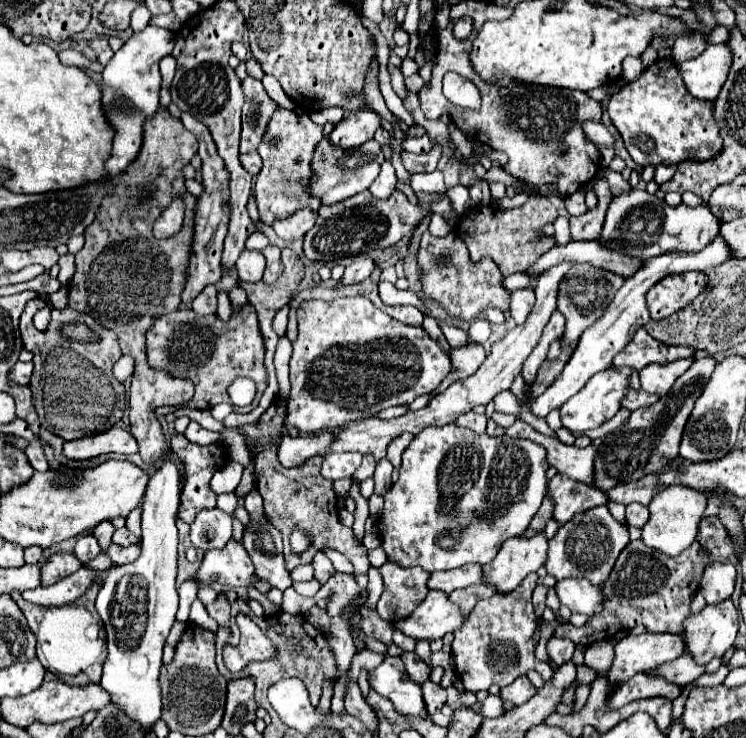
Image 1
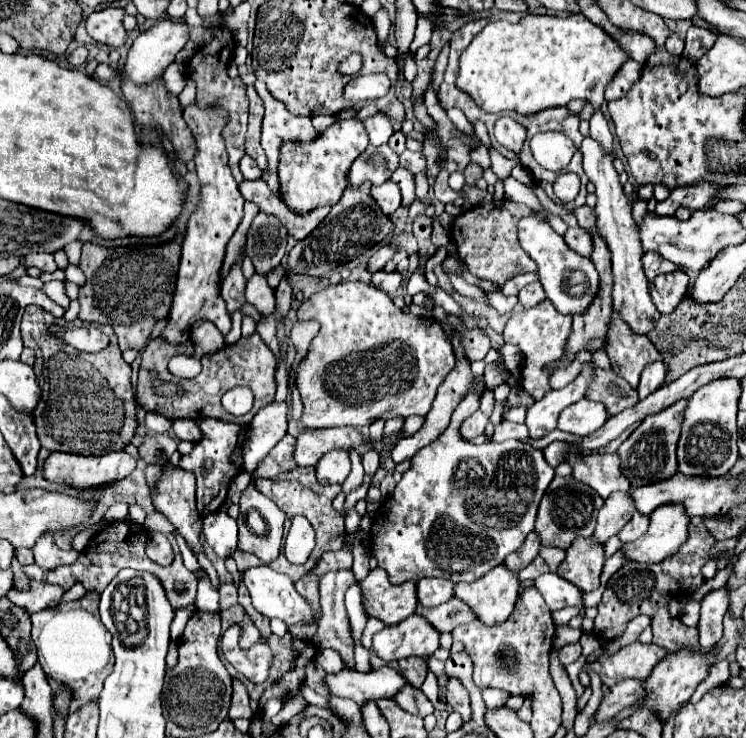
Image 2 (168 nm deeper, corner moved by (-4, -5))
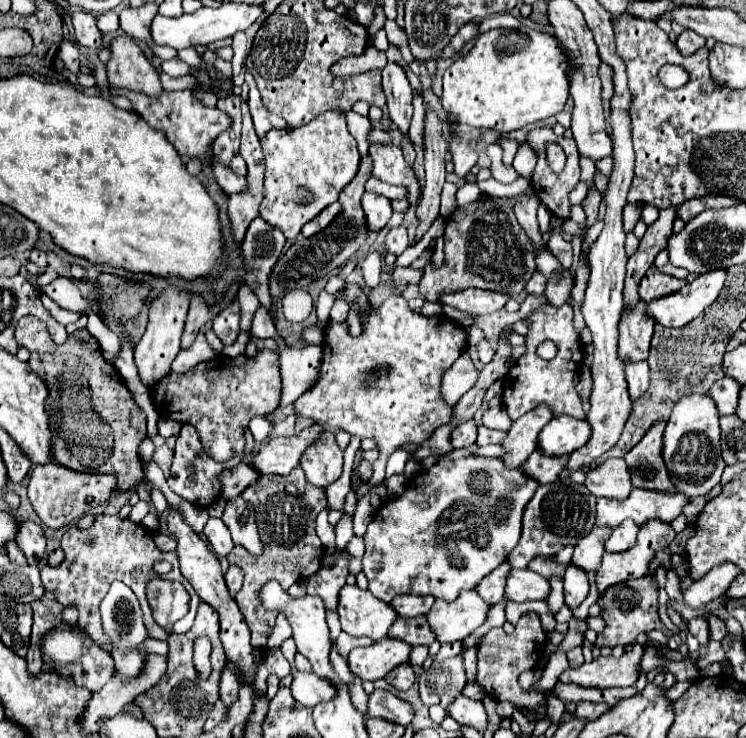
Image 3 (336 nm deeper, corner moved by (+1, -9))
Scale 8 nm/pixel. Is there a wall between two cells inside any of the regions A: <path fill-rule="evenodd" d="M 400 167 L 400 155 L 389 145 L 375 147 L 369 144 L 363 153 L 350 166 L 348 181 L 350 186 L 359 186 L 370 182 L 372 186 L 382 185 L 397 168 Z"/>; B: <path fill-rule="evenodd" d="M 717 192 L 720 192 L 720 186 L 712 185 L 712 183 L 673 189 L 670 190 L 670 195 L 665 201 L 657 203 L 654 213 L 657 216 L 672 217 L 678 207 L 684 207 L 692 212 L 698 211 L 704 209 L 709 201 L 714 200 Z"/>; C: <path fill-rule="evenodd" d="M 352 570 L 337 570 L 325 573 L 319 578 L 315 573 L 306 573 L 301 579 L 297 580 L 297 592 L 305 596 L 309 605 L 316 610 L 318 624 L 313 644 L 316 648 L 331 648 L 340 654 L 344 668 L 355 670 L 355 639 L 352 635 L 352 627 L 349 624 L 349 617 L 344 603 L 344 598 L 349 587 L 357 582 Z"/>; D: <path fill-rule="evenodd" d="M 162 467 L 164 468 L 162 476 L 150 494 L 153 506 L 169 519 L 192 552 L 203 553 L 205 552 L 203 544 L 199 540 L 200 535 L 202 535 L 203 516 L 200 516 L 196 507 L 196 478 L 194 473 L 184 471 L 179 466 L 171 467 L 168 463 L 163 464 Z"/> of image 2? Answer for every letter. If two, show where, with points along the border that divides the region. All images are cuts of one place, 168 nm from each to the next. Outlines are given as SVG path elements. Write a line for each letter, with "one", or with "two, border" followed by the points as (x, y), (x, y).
A: one
B: one
C: two, border (320, 578), (317, 581), (320, 618)
D: one

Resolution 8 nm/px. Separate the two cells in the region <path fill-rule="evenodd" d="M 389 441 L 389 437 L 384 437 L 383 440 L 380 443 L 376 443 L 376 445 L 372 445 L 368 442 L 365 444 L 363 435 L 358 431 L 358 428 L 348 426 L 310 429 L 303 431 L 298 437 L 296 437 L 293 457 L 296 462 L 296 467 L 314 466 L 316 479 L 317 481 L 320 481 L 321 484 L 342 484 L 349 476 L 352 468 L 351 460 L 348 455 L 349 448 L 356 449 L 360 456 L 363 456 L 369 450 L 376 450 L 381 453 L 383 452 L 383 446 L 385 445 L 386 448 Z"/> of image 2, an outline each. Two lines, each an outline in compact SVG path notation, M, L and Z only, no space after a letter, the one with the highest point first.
M348 426L310 429L296 437L293 457L296 467L317 466L321 456L334 449L354 448L363 456L369 450L383 452L383 446L386 448L389 441L389 437L384 437L376 445L368 442L365 444L358 428Z
M334 449L321 456L314 466L317 481L321 484L342 484L351 472L348 450Z

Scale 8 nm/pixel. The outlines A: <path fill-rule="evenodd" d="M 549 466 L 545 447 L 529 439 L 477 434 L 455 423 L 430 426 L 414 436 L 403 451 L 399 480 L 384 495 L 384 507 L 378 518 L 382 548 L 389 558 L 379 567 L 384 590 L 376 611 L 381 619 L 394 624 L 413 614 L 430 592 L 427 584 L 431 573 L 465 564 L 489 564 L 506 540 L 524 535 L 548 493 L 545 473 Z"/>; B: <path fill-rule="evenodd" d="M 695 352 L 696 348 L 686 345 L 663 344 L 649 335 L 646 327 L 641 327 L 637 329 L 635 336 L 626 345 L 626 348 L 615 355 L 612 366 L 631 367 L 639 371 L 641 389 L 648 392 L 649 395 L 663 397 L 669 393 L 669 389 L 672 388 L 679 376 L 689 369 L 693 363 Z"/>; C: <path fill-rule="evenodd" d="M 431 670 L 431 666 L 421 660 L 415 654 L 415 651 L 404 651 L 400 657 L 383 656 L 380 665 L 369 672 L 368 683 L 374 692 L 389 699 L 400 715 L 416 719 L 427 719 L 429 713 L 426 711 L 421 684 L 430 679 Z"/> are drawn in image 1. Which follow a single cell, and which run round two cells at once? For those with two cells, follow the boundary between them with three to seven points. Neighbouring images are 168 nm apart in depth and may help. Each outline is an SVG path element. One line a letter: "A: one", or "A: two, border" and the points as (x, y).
A: two, border (389, 561), (393, 560), (402, 566), (419, 566), (430, 573)
B: two, border (692, 358), (680, 357), (667, 363), (649, 363), (639, 371)
C: two, border (400, 656), (400, 660), (404, 664), (408, 675), (420, 684)

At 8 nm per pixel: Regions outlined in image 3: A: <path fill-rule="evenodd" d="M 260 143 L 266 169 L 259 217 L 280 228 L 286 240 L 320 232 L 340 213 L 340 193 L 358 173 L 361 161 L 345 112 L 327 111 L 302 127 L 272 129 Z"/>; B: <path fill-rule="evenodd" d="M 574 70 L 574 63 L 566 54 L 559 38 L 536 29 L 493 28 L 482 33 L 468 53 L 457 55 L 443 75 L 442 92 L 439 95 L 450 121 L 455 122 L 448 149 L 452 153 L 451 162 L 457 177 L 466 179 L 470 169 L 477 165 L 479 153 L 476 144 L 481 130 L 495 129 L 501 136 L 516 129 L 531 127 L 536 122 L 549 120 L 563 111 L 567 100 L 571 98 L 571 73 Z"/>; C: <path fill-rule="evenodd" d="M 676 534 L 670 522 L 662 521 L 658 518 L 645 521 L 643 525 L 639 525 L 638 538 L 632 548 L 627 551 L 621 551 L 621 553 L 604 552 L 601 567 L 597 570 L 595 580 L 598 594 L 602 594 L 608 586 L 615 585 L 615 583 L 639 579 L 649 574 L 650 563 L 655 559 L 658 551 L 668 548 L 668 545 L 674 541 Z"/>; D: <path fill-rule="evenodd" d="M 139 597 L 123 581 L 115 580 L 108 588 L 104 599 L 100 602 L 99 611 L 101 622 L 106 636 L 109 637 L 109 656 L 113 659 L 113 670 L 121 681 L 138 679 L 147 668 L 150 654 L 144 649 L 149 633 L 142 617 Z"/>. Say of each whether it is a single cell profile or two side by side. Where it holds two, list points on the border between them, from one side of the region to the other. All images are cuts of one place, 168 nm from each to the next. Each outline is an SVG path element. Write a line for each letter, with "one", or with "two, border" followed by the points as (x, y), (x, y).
A: two, border (337, 202), (334, 201), (328, 204), (308, 220), (300, 228), (299, 235)
B: one
C: one
D: one

